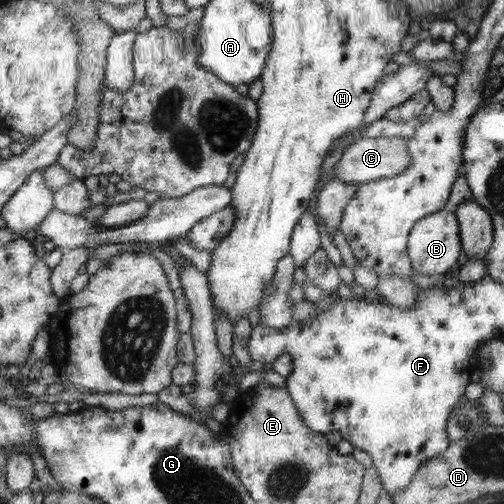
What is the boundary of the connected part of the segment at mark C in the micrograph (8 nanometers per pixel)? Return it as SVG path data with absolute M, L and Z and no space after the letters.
M400 136L362 137L348 145L342 158L335 164L336 178L346 184L364 184L396 176L410 165L410 154L406 150L406 138Z

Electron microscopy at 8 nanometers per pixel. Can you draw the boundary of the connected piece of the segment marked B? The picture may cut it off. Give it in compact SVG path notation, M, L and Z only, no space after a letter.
M442 209L418 220L409 237L409 256L413 261L414 271L432 276L435 273L448 274L448 270L458 262L464 246L460 246L457 214L452 209Z

